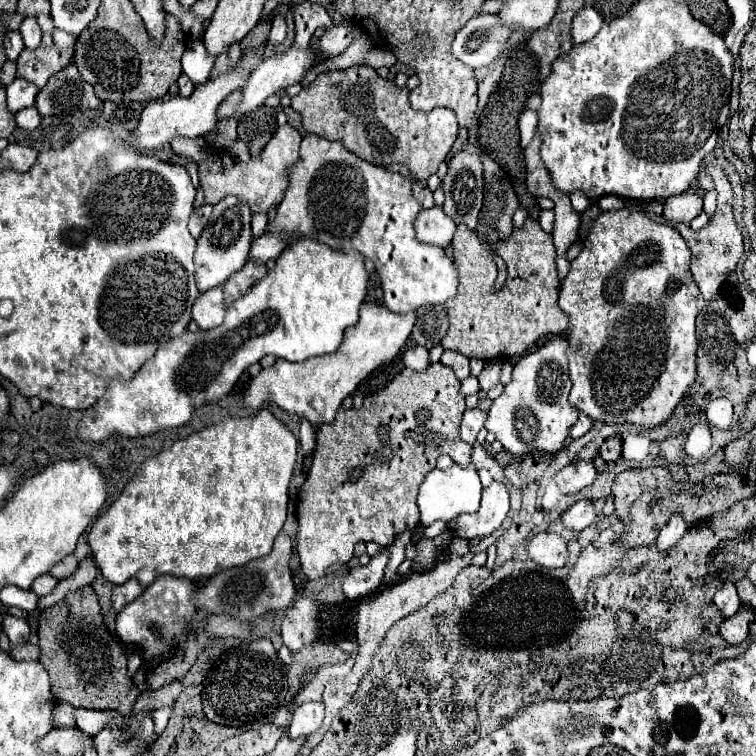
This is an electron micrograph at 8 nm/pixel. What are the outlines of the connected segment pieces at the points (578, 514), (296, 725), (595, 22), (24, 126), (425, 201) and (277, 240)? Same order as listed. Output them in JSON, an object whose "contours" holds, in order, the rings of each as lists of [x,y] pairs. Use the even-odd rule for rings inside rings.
{"contours":[[[[579,500],[573,506],[569,506],[563,514],[561,514],[561,522],[575,532],[581,532],[585,526],[589,526],[593,520],[597,518],[595,514],[595,506],[591,500]]],[[[323,702],[299,704],[289,724],[289,736],[309,736],[323,722]]],[[[585,6],[583,10],[579,10],[579,14],[573,18],[573,26],[571,26],[571,38],[573,44],[583,44],[587,40],[591,40],[591,36],[595,36],[601,28],[601,16],[593,6]]],[[[29,106],[29,108],[23,108],[21,112],[17,112],[15,120],[17,120],[17,126],[21,130],[35,130],[41,122],[41,116],[39,116],[35,106]]],[[[417,182],[417,184],[415,184],[415,196],[419,198],[419,202],[421,202],[423,208],[431,208],[431,206],[435,204],[433,192],[431,192],[423,182]]],[[[263,234],[259,238],[253,238],[249,248],[251,262],[269,262],[275,260],[287,246],[287,234]]]]}

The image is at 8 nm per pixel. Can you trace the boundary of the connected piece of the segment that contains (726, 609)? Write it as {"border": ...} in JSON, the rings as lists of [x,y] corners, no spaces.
{"border":[[[725,582],[725,584],[715,592],[713,602],[721,608],[723,616],[735,616],[735,612],[737,612],[739,606],[741,606],[741,600],[739,600],[739,596],[737,596],[735,584]]]}

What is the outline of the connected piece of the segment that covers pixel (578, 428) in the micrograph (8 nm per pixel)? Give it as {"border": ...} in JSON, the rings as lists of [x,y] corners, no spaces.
{"border":[[[579,414],[579,420],[569,428],[569,438],[579,438],[591,428],[591,418],[587,414]]]}

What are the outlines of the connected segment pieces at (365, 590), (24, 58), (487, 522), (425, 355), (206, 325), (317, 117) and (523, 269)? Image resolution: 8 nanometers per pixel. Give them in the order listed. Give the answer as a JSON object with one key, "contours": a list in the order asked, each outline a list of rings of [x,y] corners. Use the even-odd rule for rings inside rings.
{"contours":[[[[389,546],[381,548],[367,566],[355,566],[343,576],[343,592],[349,600],[363,598],[375,592],[383,582],[383,570],[389,562]]],[[[39,46],[35,50],[25,48],[17,58],[17,78],[33,82],[37,88],[43,88],[51,74],[63,70],[71,62],[69,54],[63,54],[59,48]]],[[[493,480],[489,488],[483,488],[483,498],[479,512],[475,514],[459,514],[449,522],[451,530],[465,540],[489,536],[495,528],[501,526],[507,512],[501,512],[499,508],[499,482]]],[[[411,346],[403,356],[403,364],[411,370],[427,368],[429,366],[429,350],[423,346]]],[[[213,288],[213,290],[199,294],[199,298],[193,304],[193,320],[199,324],[201,330],[211,330],[223,324],[225,312],[227,308],[223,304],[221,288]]],[[[363,64],[349,70],[321,72],[291,98],[291,108],[303,116],[303,128],[307,132],[328,140],[341,140],[347,150],[371,164],[407,164],[415,180],[427,180],[437,172],[437,166],[447,158],[459,130],[451,108],[433,108],[431,112],[411,110],[407,88],[399,90],[391,80],[381,78],[371,66]]],[[[527,218],[521,228],[513,228],[511,236],[505,238],[497,252],[507,264],[507,282],[501,290],[489,290],[487,282],[481,282],[481,274],[471,276],[471,262],[465,266],[465,250],[479,250],[477,232],[465,224],[457,228],[453,238],[453,260],[459,270],[459,292],[455,298],[445,302],[449,314],[449,330],[443,336],[443,348],[463,352],[467,358],[493,360],[519,356],[531,348],[539,338],[563,334],[569,324],[569,316],[557,304],[559,292],[559,272],[557,272],[557,252],[553,246],[553,236],[543,232],[537,220]]]]}

